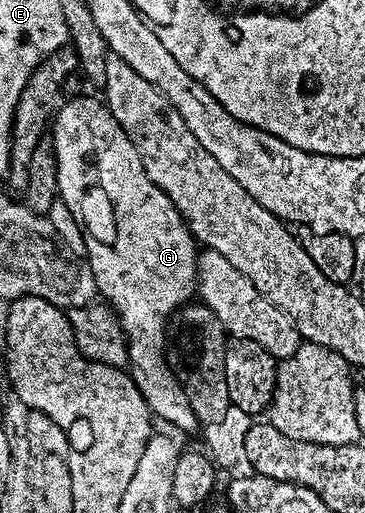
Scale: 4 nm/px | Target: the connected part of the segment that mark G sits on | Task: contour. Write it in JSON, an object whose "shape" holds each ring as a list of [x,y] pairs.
{"shape":[[[94,98],[63,101],[53,115],[52,145],[58,169],[58,198],[88,235],[84,251],[86,250],[86,258],[90,261],[89,277],[97,293],[99,290],[107,298],[105,301],[112,307],[117,323],[125,335],[128,373],[138,385],[138,391],[144,396],[151,415],[155,419],[163,418],[168,425],[190,434],[194,429],[199,429],[200,423],[198,417],[191,412],[182,386],[164,361],[162,329],[165,326],[167,329],[168,319],[175,311],[191,301],[190,290],[192,294],[192,287],[196,282],[196,239],[162,190],[148,180],[136,148],[119,128],[118,122],[110,114],[109,106],[99,99],[98,102]]]}

